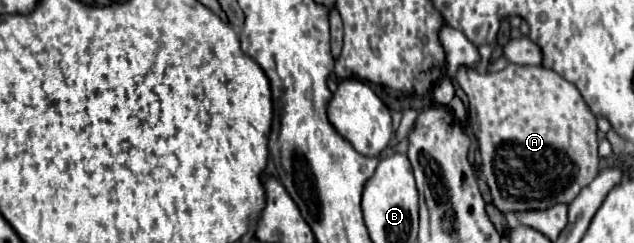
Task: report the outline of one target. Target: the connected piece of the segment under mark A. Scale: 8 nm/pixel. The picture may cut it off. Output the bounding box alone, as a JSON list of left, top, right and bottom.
[456,65,598,211]

